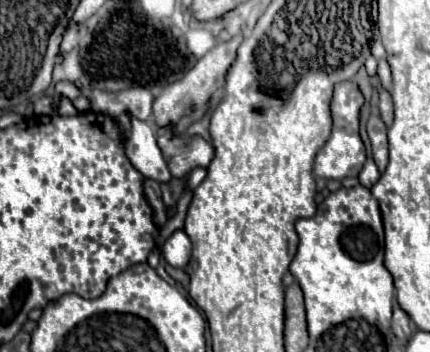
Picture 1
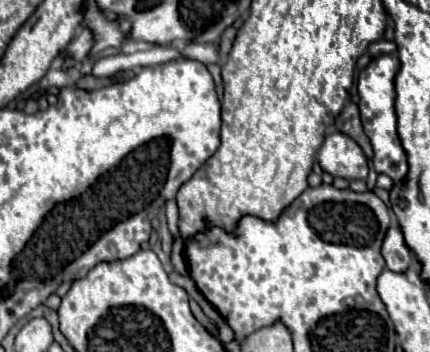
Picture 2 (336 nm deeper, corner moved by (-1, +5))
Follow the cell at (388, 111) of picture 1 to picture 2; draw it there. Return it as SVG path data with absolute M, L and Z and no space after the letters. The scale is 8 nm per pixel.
M384 54L374 58L358 76L358 94L360 94L360 116L364 132L368 134L374 148L374 168L380 174L388 174L394 182L400 182L406 176L406 154L400 146L396 134L396 112L394 112L394 76L400 68L400 60L396 54Z

